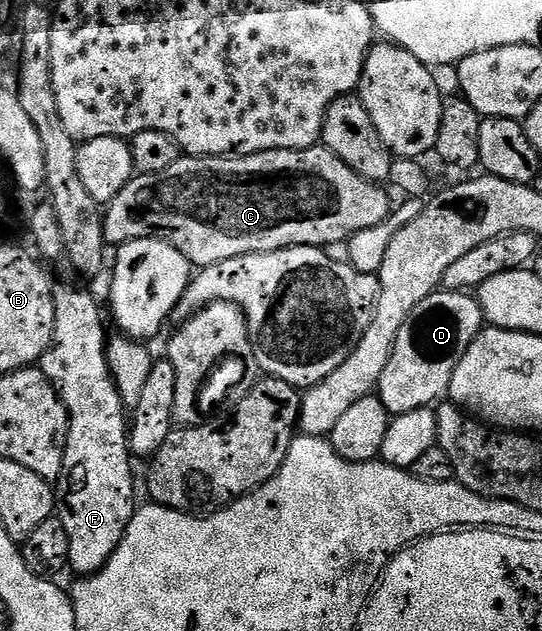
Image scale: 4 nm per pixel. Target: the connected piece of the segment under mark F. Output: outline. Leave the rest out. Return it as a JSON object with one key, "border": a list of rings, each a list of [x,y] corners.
{"border":[[[55,285],[53,292],[56,324],[52,332],[52,344],[44,352],[40,369],[56,388],[70,417],[64,468],[56,483],[56,517],[64,524],[64,532],[68,532],[69,569],[74,569],[75,575],[89,576],[108,564],[136,509],[134,470],[130,467],[132,455],[128,441],[128,407],[123,404],[114,378],[110,375],[106,359],[108,333],[102,327],[102,310],[97,300],[78,286]]]}

